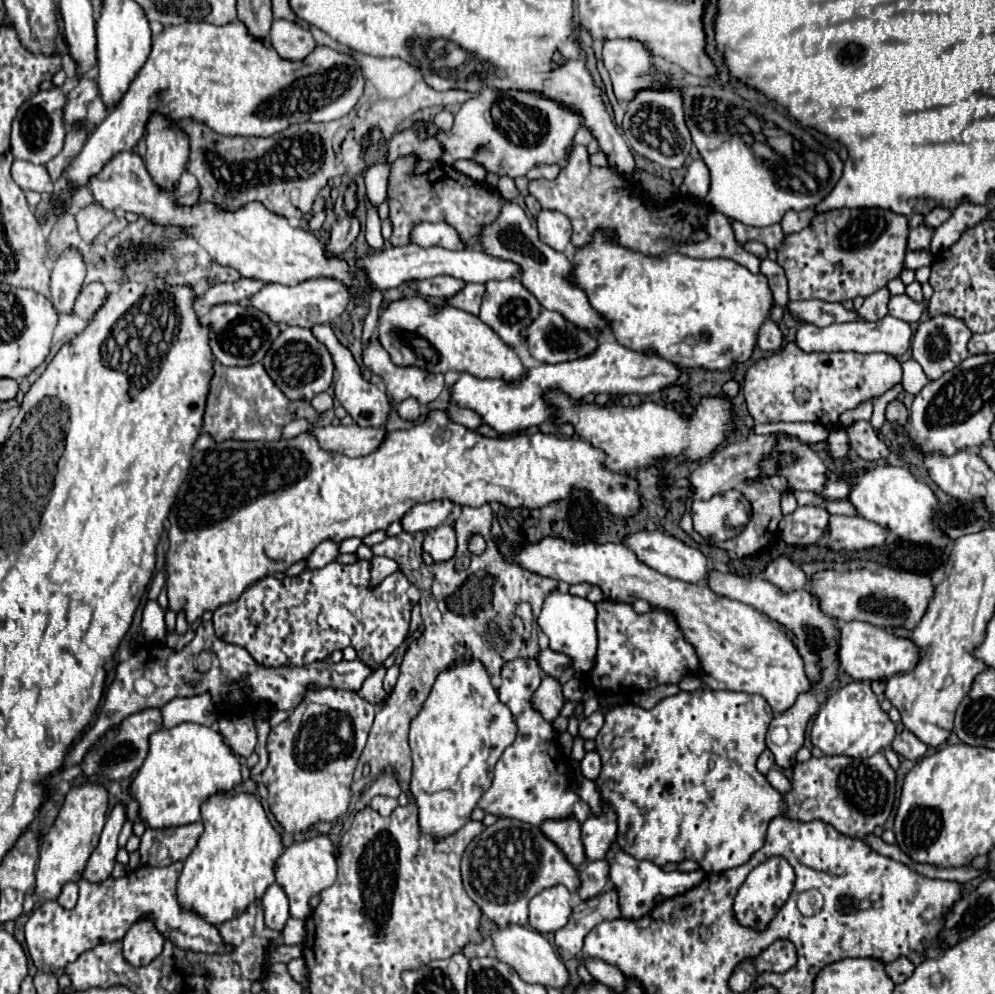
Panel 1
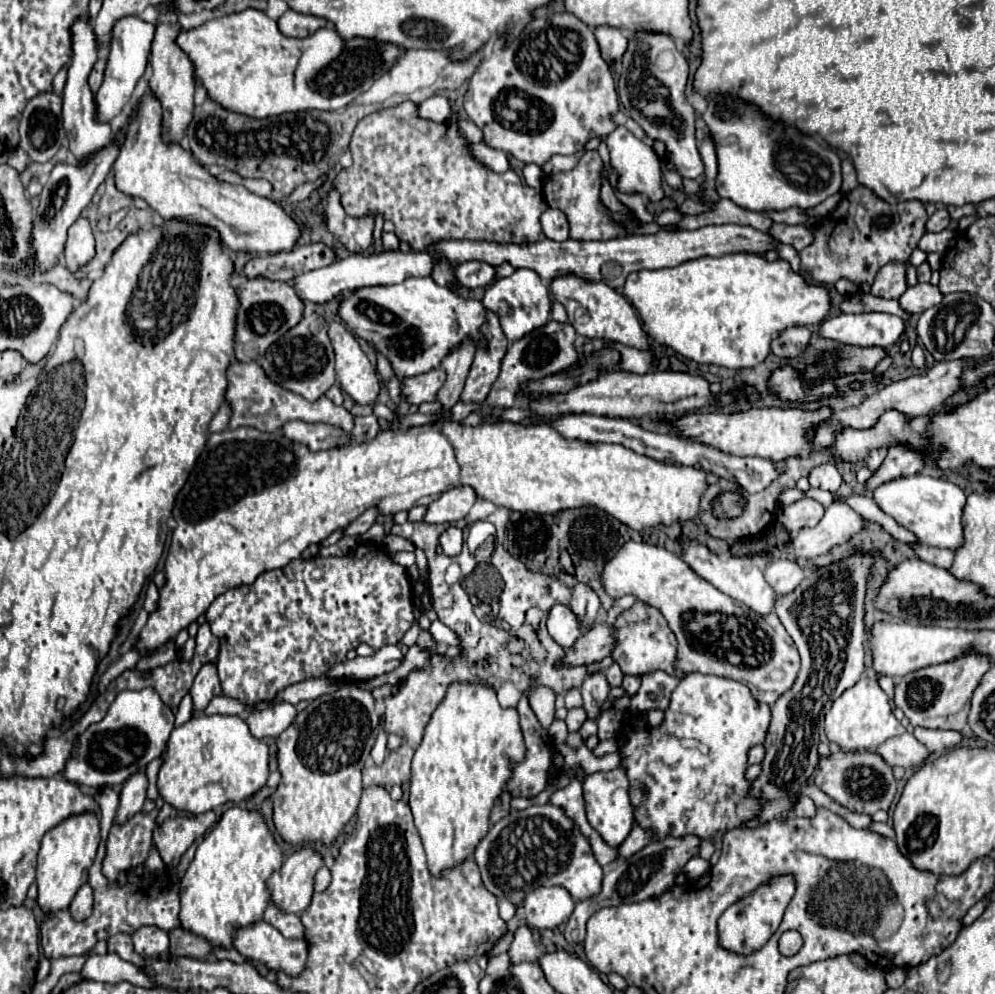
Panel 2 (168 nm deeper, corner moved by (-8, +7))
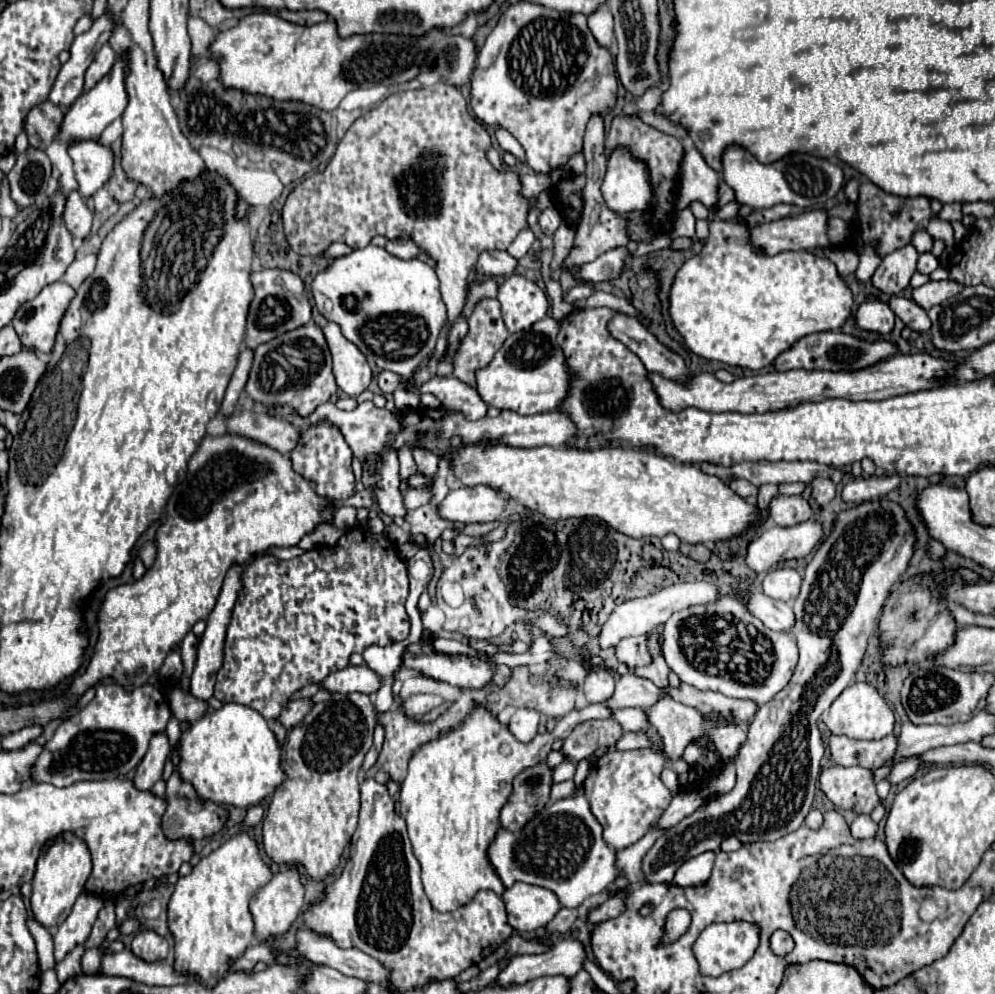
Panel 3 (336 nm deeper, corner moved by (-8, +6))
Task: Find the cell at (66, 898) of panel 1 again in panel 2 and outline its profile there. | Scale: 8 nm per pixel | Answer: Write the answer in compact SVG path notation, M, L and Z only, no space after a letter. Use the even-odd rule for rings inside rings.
M84 883L78 893L74 895L72 903L70 903L70 911L74 917L82 919L82 917L88 917L90 915L90 909L92 909L92 889L88 883Z

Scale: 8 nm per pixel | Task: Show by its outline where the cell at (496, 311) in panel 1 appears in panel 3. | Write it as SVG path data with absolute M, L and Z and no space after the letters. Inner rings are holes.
M512 276L500 284L498 300L502 304L502 318L508 332L528 330L548 312L548 298L536 282L522 276Z

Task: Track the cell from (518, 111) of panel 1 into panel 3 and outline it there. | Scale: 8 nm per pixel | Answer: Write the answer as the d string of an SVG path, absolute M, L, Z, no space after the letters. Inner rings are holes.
M516 2L502 12L498 24L490 32L478 54L478 68L472 78L472 110L478 116L478 120L482 120L486 126L504 126L526 150L526 164L534 172L550 174L554 168L564 166L570 160L570 156L582 150L584 128L590 114L608 114L616 102L616 88L618 84L614 76L612 56L608 48L602 48L596 42L590 28L586 26L584 14L558 12L530 2Z

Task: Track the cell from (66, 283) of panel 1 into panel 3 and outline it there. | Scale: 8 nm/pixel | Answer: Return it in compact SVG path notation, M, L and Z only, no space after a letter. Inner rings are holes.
M78 190L66 194L66 208L64 208L64 222L66 228L74 238L84 238L92 226L92 212L86 206L86 200Z

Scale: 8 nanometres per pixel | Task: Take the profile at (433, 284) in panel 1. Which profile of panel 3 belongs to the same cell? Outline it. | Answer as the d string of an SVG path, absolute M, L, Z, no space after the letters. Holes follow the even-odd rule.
M488 250L480 254L480 260L476 264L478 274L486 274L486 276L508 276L516 270L518 260L514 256L510 256L504 250Z

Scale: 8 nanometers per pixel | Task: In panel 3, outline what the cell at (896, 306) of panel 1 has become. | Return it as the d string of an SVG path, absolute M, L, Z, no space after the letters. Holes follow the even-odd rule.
M930 280L924 286L914 288L912 298L914 298L914 302L918 306L922 306L924 310L930 310L932 306L936 306L936 304L940 304L940 302L944 302L944 300L956 296L956 294L960 294L962 290L964 290L964 286L954 282L954 280L940 280L940 282Z

